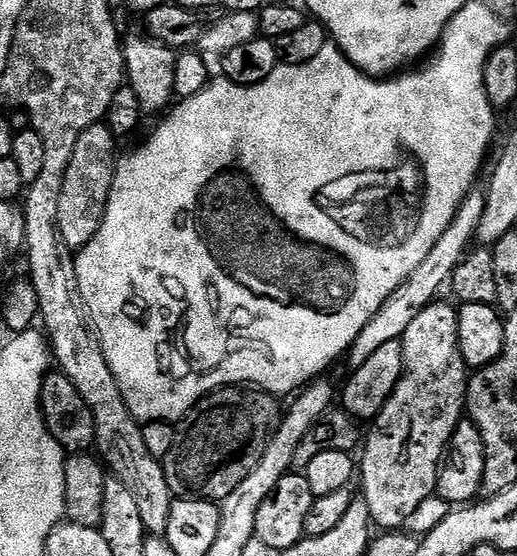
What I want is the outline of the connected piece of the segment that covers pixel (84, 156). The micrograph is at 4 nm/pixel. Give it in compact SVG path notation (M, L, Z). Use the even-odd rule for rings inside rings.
M99 123L80 135L76 151L72 151L72 163L68 163L68 171L64 175L64 191L60 197L58 216L58 230L71 251L84 248L100 231L114 182L118 145L110 128L105 123Z

